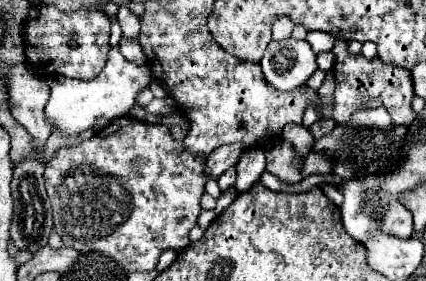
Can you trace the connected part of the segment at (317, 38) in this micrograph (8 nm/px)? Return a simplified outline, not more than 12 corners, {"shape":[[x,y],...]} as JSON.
{"shape":[[309,32],[305,38],[319,54],[331,50],[335,38],[327,32]]}

